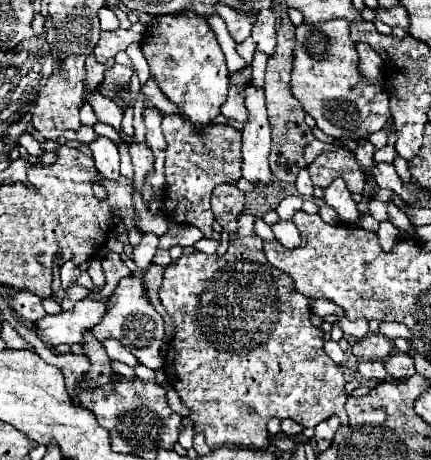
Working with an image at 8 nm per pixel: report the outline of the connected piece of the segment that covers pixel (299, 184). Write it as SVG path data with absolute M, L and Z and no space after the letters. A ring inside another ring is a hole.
M302 168L302 172L298 174L298 180L296 180L296 188L302 196L312 196L314 194L314 184L312 184L312 178L308 176L308 168Z

